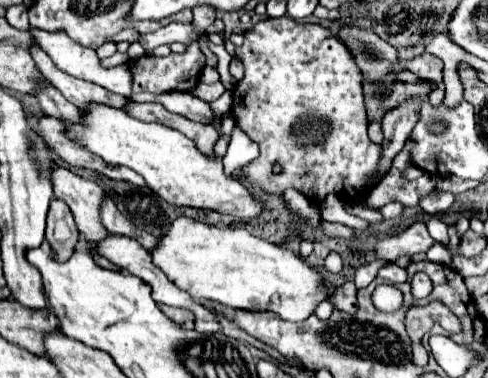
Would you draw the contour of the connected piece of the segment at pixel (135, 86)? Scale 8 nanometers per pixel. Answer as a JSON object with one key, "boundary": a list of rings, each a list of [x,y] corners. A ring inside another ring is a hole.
{"boundary":[[[198,42],[188,44],[188,50],[184,54],[168,54],[164,58],[156,56],[142,56],[134,62],[130,62],[132,72],[132,92],[152,92],[152,94],[164,94],[164,92],[188,92],[198,84],[200,70],[204,68],[204,54],[200,52]]]}

